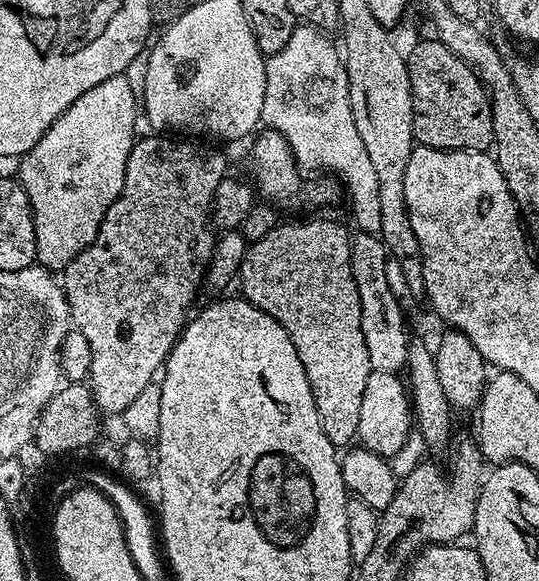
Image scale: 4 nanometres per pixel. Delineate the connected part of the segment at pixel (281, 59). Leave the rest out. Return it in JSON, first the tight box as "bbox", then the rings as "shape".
{"bbox":[262,24,382,235],"shape":[[[296,24],[281,51],[266,58],[265,103],[262,124],[275,129],[289,143],[291,154],[304,170],[328,169],[339,173],[355,212],[355,229],[379,235],[382,231],[382,203],[377,191],[377,174],[361,143],[353,111],[349,107],[347,67],[340,50],[326,32],[314,25]]]}

